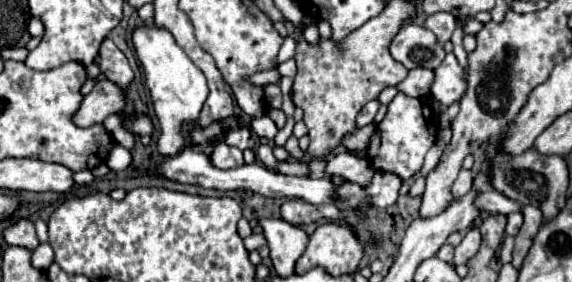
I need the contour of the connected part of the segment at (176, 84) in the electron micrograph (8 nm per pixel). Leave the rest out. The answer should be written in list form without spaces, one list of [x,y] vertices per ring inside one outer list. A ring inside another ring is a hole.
[[[155,25],[137,27],[133,33],[133,45],[135,45],[137,57],[145,69],[145,85],[151,91],[153,107],[155,107],[155,113],[157,113],[157,119],[161,125],[161,135],[157,139],[157,151],[163,157],[173,157],[185,149],[203,151],[205,155],[211,155],[215,145],[223,143],[231,129],[247,127],[245,119],[237,117],[237,115],[215,121],[209,127],[199,125],[199,113],[209,95],[207,79],[205,79],[203,71],[199,71],[199,67],[195,67],[193,61],[187,57],[187,53],[175,43],[175,39],[169,31],[155,27]],[[185,123],[189,123],[193,127],[189,131],[185,131],[183,129]]]

